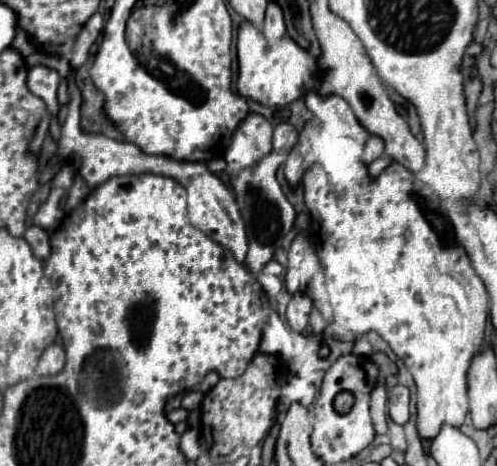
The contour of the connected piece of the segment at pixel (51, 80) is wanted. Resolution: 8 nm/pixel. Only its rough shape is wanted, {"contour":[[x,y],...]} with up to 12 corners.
{"contour":[[45,65],[28,70],[27,87],[51,113],[49,132],[59,141],[59,73]]}

